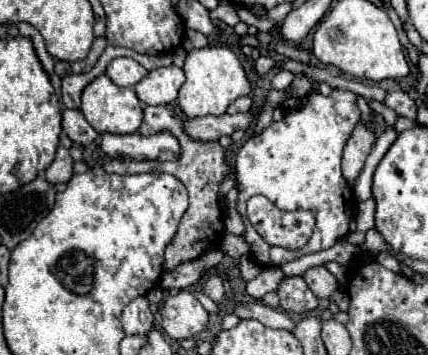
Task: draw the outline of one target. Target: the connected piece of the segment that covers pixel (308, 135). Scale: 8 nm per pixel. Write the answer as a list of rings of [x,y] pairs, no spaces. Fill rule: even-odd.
[[[333,90],[329,96],[323,96],[313,92],[309,98],[303,98],[301,104],[303,106],[285,112],[283,120],[273,122],[261,134],[245,140],[235,160],[239,190],[237,210],[245,222],[243,238],[251,246],[253,260],[263,268],[281,266],[283,262],[297,260],[303,254],[315,254],[319,250],[331,248],[339,238],[347,236],[349,222],[355,212],[355,196],[341,174],[341,154],[347,138],[359,122],[357,94]],[[255,194],[267,196],[279,210],[315,210],[317,246],[311,246],[311,238],[299,250],[285,250],[265,244],[245,214],[245,204]]]

